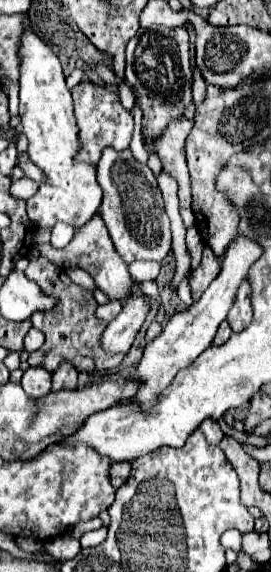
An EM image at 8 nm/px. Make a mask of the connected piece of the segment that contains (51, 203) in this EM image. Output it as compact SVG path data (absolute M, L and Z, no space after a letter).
M31 28L25 30L21 38L21 126L23 134L29 140L29 158L43 170L45 180L39 184L39 190L27 200L29 220L37 227L53 227L57 222L67 222L73 228L87 224L101 206L101 186L95 178L95 166L75 160L81 150L79 126L73 114L71 92L65 84L59 58L53 50L43 44Z

